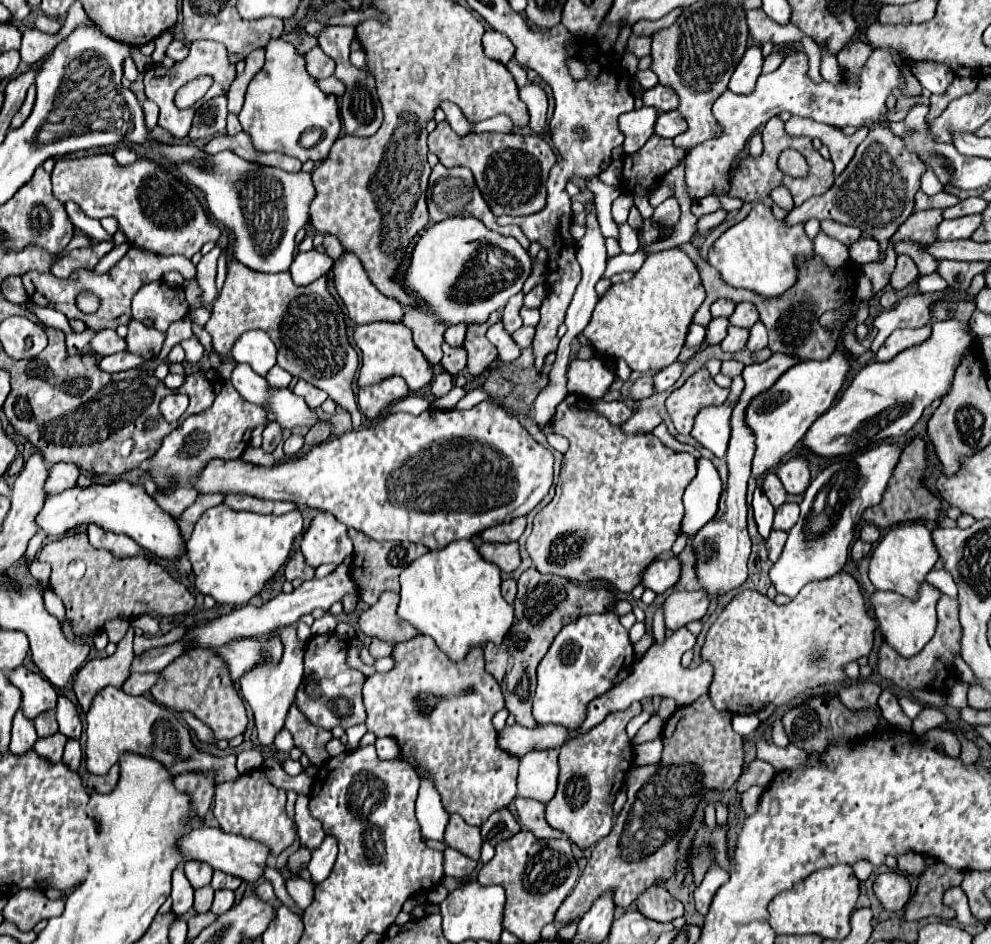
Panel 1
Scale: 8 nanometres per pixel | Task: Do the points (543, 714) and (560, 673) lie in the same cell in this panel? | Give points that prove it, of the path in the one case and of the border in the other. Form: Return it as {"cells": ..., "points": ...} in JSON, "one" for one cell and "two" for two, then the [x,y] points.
{"cells":"one","points":[[547,693]]}

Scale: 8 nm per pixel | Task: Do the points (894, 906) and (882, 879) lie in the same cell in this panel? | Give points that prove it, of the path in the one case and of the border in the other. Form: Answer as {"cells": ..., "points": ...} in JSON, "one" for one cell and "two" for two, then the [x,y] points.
{"cells":"one","points":[[893,905]]}

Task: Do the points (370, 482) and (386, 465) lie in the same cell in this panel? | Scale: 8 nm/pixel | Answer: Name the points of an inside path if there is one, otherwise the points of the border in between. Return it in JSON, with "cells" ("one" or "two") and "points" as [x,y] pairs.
{"cells":"one","points":[[378,469]]}

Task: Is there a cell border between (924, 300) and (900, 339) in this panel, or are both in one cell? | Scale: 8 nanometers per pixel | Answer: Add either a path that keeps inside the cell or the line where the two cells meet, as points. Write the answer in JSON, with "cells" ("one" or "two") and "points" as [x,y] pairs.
{"cells":"two","points":[[876,355],[879,348],[885,343],[885,340],[895,330],[901,328],[922,328],[930,323]]}

